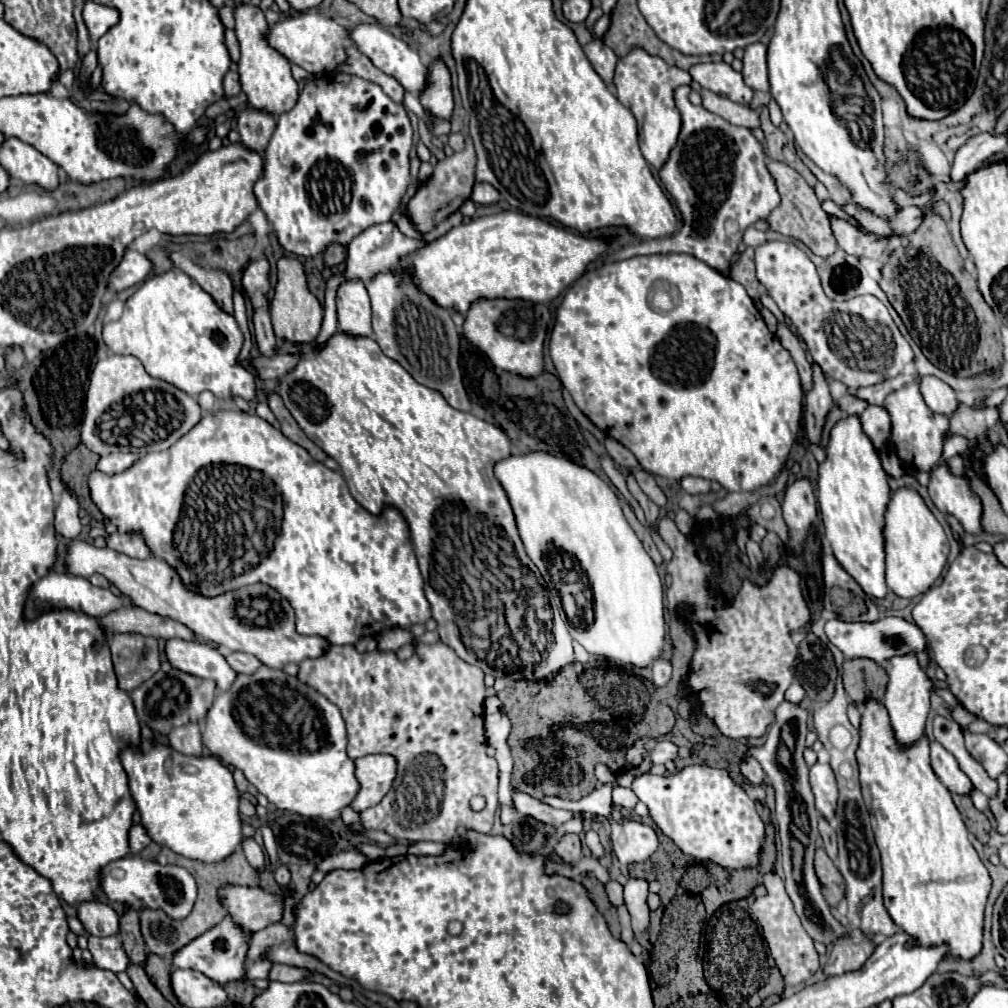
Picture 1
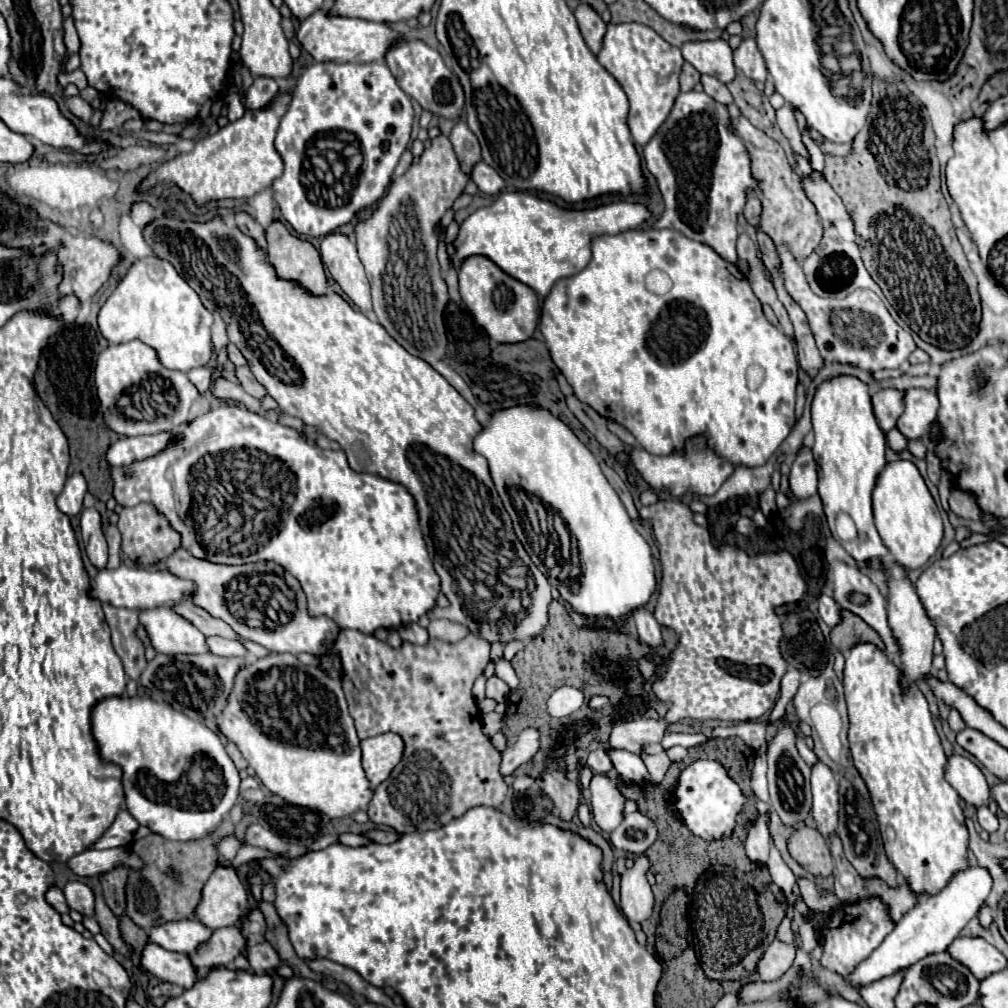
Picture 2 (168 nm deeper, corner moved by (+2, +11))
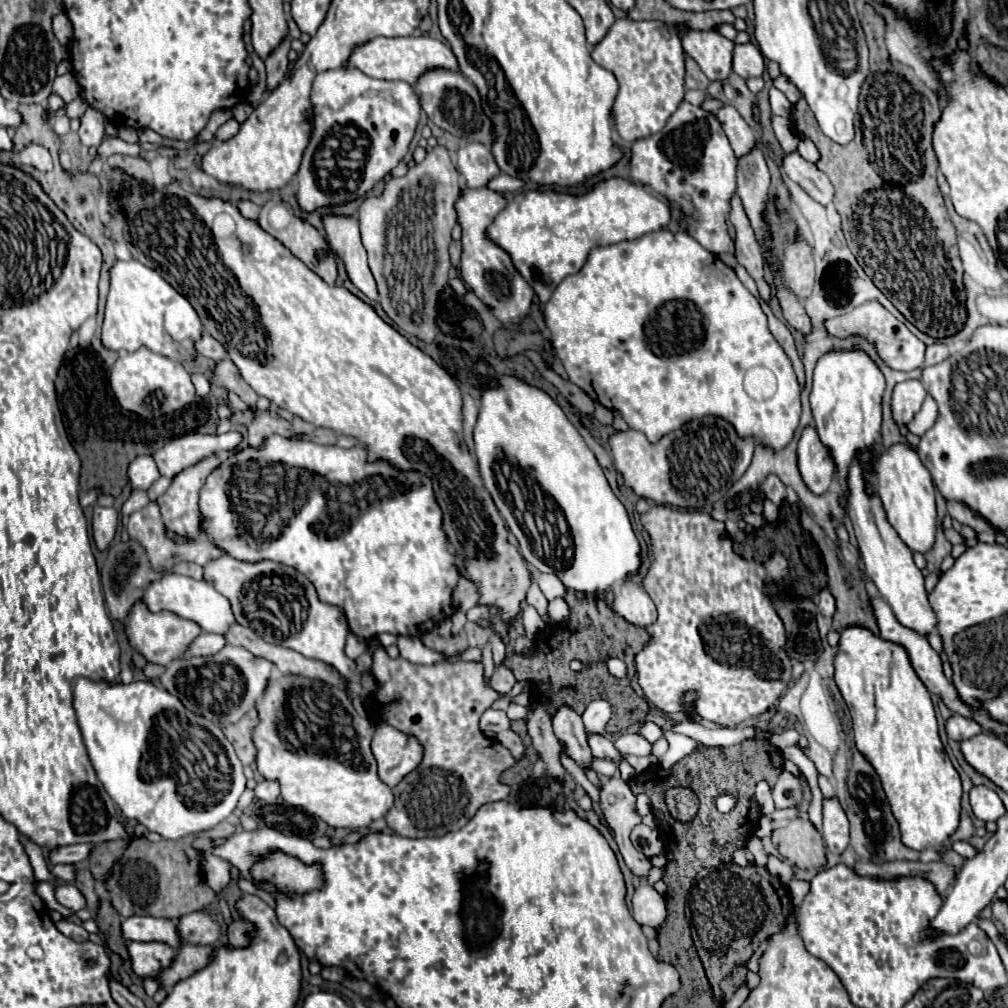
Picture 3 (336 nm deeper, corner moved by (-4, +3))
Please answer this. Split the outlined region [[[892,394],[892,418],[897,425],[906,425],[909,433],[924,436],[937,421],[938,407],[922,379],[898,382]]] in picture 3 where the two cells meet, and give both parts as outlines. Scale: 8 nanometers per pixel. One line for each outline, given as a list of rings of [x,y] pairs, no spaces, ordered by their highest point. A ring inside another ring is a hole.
[[[910,379],[898,382],[892,394],[890,402],[893,411],[892,418],[900,427],[913,420],[913,416],[921,409],[921,405],[928,396],[928,391],[922,379]]]
[[[930,395],[926,396],[921,409],[915,413],[913,420],[907,424],[909,433],[912,432],[916,436],[924,436],[925,432],[929,428],[933,427],[933,424],[937,421],[938,418],[938,407],[935,403],[935,400]]]

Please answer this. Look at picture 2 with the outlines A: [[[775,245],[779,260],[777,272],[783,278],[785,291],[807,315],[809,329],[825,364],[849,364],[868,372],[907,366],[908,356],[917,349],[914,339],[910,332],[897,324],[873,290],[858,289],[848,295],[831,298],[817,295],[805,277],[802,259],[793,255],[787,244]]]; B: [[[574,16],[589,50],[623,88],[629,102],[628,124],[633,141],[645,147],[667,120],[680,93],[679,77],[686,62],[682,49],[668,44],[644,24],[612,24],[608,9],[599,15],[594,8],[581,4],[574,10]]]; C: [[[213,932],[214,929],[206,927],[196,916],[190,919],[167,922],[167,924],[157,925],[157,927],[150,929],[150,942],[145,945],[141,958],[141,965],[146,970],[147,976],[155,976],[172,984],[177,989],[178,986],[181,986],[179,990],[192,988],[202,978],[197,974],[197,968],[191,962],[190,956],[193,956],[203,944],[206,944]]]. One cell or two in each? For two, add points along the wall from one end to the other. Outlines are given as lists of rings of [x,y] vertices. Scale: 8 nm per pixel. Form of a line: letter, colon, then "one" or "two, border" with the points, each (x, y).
A: one
B: two, border (601, 15), (600, 17), (606, 25), (606, 31), (597, 55)
C: two, border (150, 942), (171, 951), (185, 953), (189, 957)

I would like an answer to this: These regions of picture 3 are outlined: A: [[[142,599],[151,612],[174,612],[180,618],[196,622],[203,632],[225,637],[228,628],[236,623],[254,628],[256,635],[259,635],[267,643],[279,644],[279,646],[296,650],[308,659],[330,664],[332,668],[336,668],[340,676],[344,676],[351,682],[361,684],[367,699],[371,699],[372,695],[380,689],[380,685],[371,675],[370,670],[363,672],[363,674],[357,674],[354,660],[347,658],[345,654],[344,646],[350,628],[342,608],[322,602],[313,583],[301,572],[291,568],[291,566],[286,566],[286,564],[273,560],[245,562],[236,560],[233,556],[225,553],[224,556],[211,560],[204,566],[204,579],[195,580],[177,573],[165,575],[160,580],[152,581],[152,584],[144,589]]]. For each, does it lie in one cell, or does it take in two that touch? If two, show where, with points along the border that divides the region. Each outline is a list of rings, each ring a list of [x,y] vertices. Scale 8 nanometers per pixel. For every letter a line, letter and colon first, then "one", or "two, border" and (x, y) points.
A: two, border (203, 579), (207, 580), (227, 598), (236, 622)

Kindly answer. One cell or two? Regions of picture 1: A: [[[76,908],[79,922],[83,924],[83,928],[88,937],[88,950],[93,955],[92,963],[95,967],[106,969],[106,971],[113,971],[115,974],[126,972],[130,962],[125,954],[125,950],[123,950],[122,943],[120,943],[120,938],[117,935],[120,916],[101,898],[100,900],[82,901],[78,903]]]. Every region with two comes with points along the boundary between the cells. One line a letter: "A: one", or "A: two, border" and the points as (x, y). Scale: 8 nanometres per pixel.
A: two, border (87, 935), (102, 936), (116, 935)

